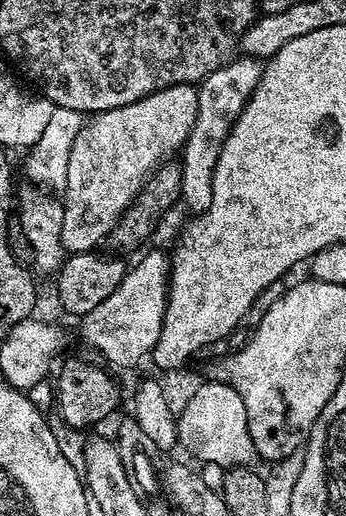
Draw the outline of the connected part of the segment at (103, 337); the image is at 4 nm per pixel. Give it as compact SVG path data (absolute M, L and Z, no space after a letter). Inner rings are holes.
M159 250L147 253L126 271L119 287L91 312L82 315L81 336L115 366L133 366L152 351L162 331L168 298L170 257Z

